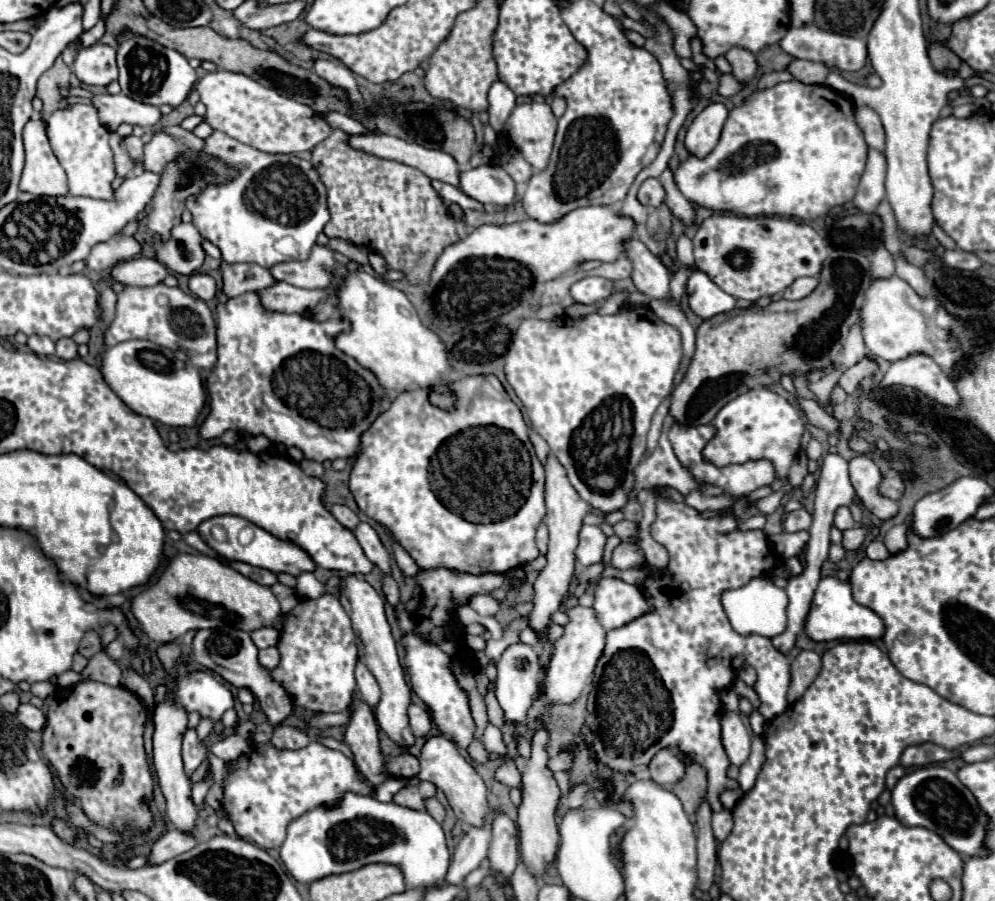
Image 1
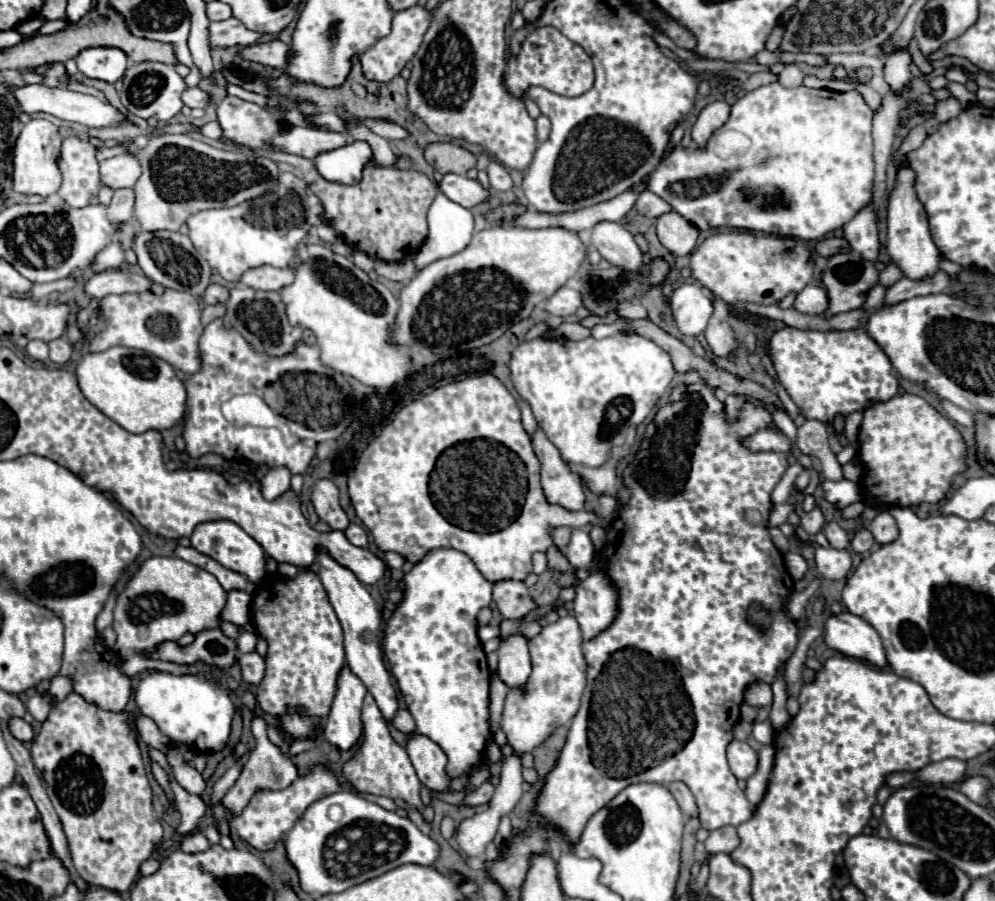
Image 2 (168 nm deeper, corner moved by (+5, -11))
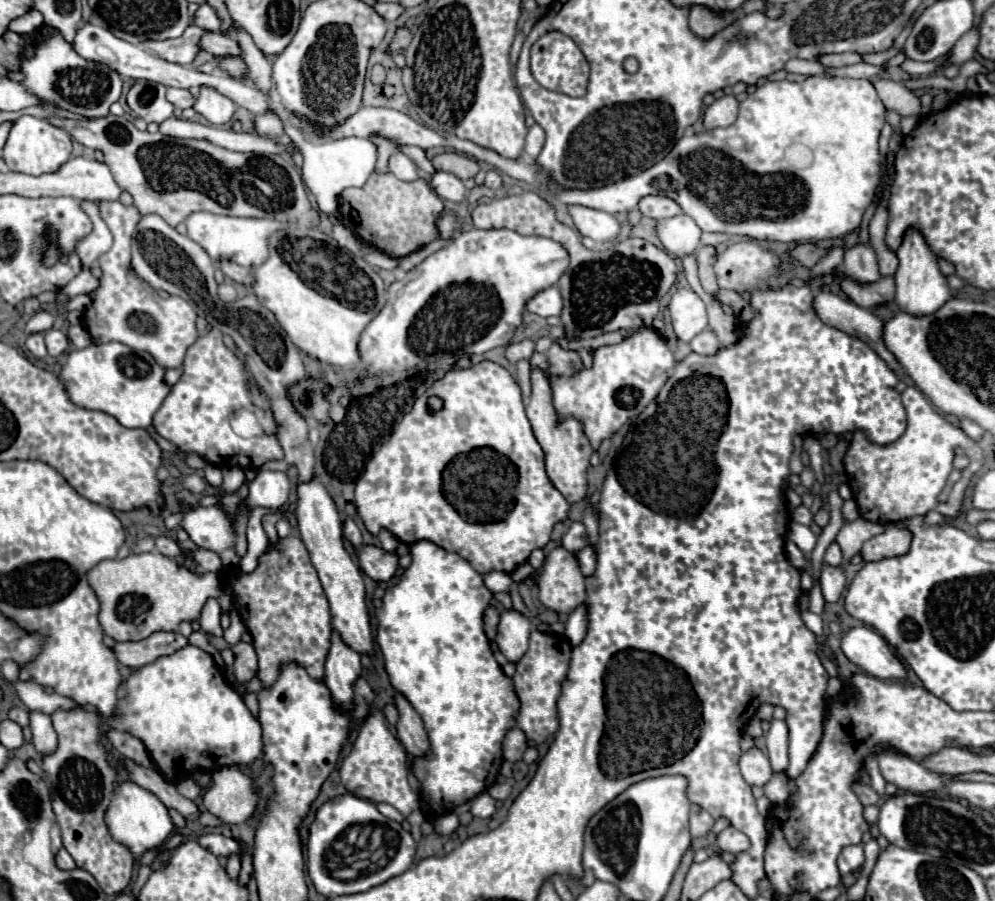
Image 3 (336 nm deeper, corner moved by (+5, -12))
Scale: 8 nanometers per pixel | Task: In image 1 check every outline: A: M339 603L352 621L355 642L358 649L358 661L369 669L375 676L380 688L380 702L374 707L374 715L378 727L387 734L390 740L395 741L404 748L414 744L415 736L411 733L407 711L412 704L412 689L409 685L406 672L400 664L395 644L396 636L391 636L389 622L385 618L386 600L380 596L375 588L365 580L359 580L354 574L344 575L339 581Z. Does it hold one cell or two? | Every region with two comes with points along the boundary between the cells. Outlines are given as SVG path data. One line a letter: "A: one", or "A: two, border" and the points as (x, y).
A: one

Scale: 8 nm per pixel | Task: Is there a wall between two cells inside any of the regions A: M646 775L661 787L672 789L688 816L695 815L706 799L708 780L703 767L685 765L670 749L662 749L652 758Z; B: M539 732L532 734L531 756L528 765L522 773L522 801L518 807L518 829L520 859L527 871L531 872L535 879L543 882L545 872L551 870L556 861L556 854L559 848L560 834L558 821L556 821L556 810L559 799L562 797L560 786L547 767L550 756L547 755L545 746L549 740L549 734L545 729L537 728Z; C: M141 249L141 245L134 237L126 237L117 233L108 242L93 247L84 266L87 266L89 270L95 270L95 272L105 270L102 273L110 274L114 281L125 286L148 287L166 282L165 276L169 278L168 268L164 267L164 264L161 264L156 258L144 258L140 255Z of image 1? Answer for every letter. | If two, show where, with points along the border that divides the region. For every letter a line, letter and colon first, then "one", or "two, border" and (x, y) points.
A: two, border (686, 765), (685, 774), (672, 788)
B: one
C: two, border (139, 255), (134, 255), (128, 259), (121, 259), (107, 272)

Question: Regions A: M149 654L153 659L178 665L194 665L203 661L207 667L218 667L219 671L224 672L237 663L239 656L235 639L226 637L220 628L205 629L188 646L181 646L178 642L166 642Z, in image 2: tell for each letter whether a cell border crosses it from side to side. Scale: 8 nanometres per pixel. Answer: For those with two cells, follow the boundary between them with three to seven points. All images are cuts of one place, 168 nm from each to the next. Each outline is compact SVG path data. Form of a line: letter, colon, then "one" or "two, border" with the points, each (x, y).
A: one

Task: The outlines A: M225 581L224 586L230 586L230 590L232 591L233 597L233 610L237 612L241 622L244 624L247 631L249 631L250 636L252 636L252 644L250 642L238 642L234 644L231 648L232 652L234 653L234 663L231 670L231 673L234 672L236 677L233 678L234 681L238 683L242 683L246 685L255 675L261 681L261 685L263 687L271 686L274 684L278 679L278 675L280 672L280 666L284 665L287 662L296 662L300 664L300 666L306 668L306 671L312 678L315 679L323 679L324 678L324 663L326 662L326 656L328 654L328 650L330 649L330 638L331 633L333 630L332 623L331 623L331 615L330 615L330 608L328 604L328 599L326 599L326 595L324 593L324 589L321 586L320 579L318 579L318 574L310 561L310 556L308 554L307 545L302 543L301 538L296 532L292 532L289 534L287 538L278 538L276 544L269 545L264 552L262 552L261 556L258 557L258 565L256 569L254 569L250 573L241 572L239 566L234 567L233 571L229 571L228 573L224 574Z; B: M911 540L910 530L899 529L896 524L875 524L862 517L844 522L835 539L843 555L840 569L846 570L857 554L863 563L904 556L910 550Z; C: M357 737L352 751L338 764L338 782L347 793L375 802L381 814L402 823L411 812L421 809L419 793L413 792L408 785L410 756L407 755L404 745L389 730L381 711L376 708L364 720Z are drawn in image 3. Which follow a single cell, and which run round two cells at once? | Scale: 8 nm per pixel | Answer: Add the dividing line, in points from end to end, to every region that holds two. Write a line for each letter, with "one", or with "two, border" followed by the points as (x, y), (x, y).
A: two, border (252, 644), (256, 654), (257, 674)
B: two, border (885, 525), (881, 533), (870, 537), (861, 546), (859, 553)
C: two, border (375, 804), (379, 802), (389, 803), (405, 817)

